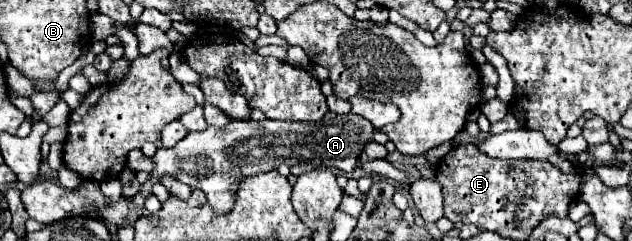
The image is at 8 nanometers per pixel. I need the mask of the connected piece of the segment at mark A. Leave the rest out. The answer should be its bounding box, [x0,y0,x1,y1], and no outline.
[132,113,374,215]

